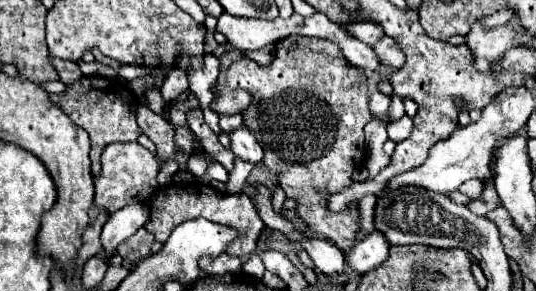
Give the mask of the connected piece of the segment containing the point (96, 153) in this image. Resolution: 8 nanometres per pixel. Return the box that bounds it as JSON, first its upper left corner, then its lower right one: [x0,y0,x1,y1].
[51,76,141,176]

